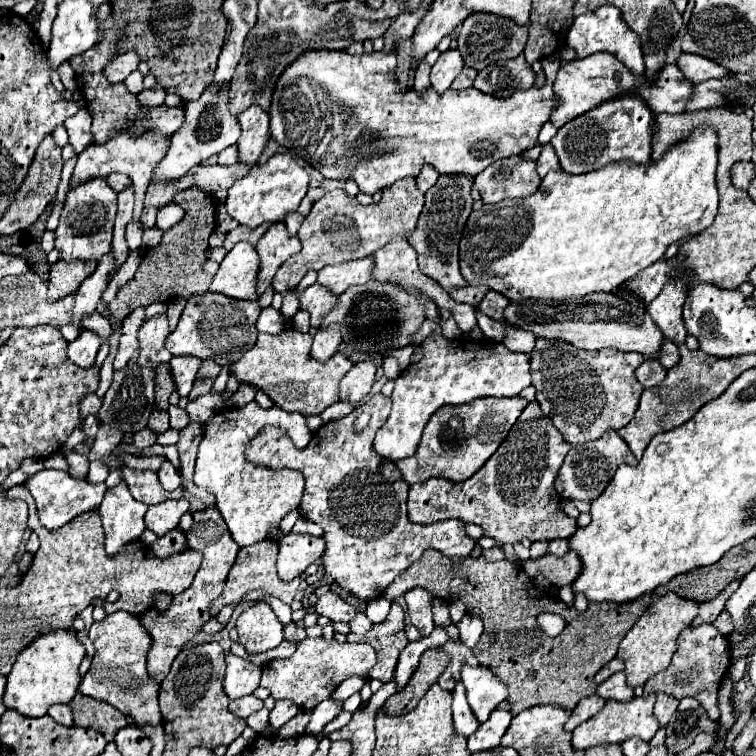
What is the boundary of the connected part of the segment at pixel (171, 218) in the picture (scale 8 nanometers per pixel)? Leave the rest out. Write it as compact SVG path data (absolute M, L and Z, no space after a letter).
M169 202L165 208L163 208L163 216L157 216L157 228L159 230L167 230L171 228L173 224L177 224L181 218L183 218L183 210L175 204L175 202Z

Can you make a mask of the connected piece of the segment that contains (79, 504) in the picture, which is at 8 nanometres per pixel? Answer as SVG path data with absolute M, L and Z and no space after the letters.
M41 470L33 476L29 476L23 486L27 486L31 496L35 498L40 522L47 530L57 530L57 528L65 526L67 522L71 522L81 512L99 508L99 504L103 500L103 494L107 490L105 482L89 484L85 480L75 480L69 474L59 472L59 470Z

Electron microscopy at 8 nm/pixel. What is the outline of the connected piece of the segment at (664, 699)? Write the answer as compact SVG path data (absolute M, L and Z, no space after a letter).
M657 694L657 702L655 702L655 718L659 720L661 726L665 726L669 722L669 718L675 714L679 702L673 696L667 694Z

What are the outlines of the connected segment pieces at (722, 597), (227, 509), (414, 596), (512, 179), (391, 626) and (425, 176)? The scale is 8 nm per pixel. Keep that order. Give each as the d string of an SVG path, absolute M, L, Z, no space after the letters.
M737 580L737 582L731 582L731 584L729 584L723 592L719 592L713 600L703 602L701 608L699 608L699 616L693 620L691 626L695 626L695 624L705 624L705 622L715 622L715 618L723 612L725 602L729 600L729 596L731 596L733 590L737 588L737 584L739 584L739 580Z
M255 402L245 408L227 408L205 424L205 436L199 446L197 466L195 466L195 486L205 488L215 494L217 508L229 526L233 540L239 546L251 546L267 538L271 528L279 528L283 516L299 508L305 480L301 472L295 470L271 470L259 468L245 460L245 448L249 440L265 426L281 426L287 430L297 448L305 448L313 436L307 420L299 412L287 412L279 406L269 410L259 408Z
M413 588L411 592L405 594L405 602L407 602L407 608L409 608L411 624L423 636L429 636L431 630L435 628L433 612L431 612L431 600L433 600L433 596L427 590L423 590L423 588Z
M523 156L497 160L475 176L475 186L485 204L495 204L503 198L527 198L539 184L541 178L535 170L535 160L525 160Z
M393 602L387 618L381 624L373 624L371 632L363 636L357 636L353 632L347 634L347 642L365 642L375 648L377 664L369 670L369 678L377 678L381 682L393 680L399 652L409 642L403 632L403 626L405 626L405 612L399 604Z
M423 168L423 172L417 176L417 186L421 188L421 192L427 192L435 182L437 182L439 174L433 170L433 168Z

